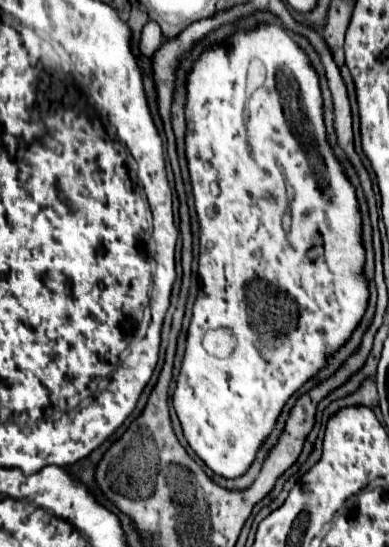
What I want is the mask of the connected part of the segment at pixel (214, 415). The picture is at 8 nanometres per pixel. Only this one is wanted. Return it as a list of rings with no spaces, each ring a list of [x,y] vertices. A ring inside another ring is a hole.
[[[260,23],[254,29],[236,31],[234,45],[220,43],[220,45],[206,47],[202,51],[202,55],[192,63],[192,69],[186,75],[186,107],[184,109],[186,109],[186,161],[188,161],[192,195],[194,195],[194,205],[196,205],[198,225],[200,225],[200,257],[198,257],[200,295],[194,303],[194,313],[192,313],[192,321],[190,321],[188,337],[186,337],[186,353],[184,353],[182,369],[176,377],[172,405],[176,409],[182,433],[186,437],[188,445],[192,447],[192,451],[216,475],[220,475],[224,479],[238,479],[250,469],[250,465],[256,459],[256,453],[260,451],[264,441],[274,431],[274,425],[276,425],[286,401],[306,381],[314,379],[326,367],[328,357],[346,345],[346,341],[352,337],[354,329],[358,327],[358,323],[362,321],[362,317],[366,313],[370,291],[368,291],[368,281],[364,277],[366,255],[364,255],[364,245],[362,245],[362,215],[360,215],[360,207],[358,207],[358,199],[356,199],[356,189],[348,181],[342,163],[338,161],[338,157],[334,155],[334,149],[328,143],[326,125],[324,125],[324,99],[322,99],[322,91],[320,91],[318,73],[312,67],[310,57],[298,47],[298,43],[294,43],[288,37],[288,33],[280,25]],[[252,59],[258,59],[266,71],[264,83],[256,89],[252,89],[248,85],[248,67],[250,67]],[[316,247],[322,249],[322,257],[318,261],[310,263],[308,251],[316,249]],[[208,329],[228,331],[228,339],[232,339],[232,347],[228,347],[228,355],[210,355],[202,347],[202,339],[204,339]],[[260,333],[266,335],[266,339],[262,339],[262,351],[256,351],[256,335],[260,335]]]

